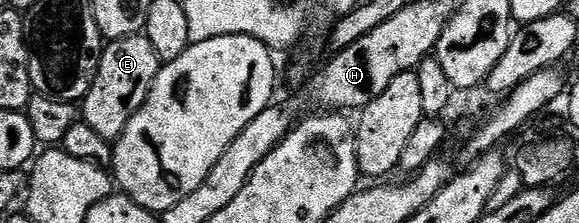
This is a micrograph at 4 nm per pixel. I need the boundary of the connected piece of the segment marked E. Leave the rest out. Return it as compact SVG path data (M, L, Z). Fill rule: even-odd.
M143 32L111 39L102 52L98 76L94 76L94 84L82 103L82 121L90 124L98 136L109 140L119 138L126 124L130 124L134 112L142 108L161 65L158 52L154 52L154 44L150 44Z

